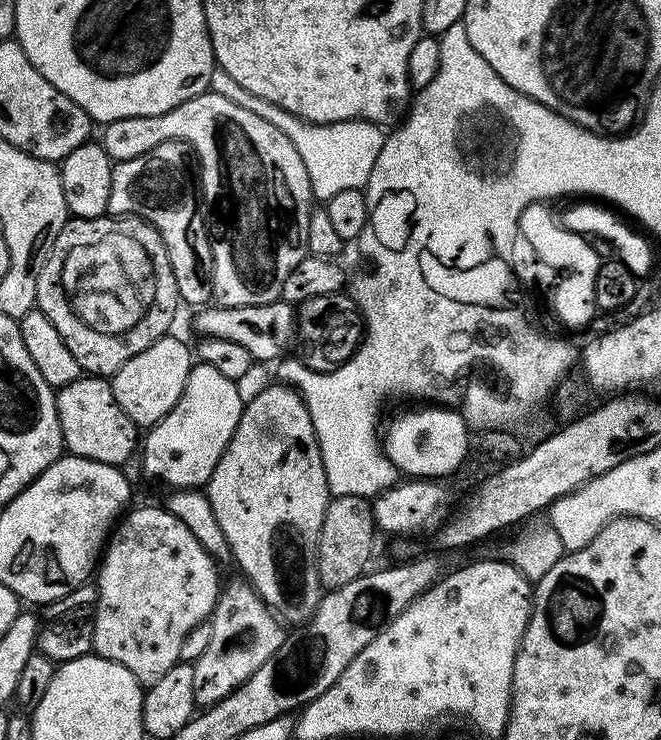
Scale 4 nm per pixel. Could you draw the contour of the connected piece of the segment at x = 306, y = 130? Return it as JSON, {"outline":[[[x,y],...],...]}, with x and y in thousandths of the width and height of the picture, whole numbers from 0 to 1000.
{"outline":[[[322,96],[316,120],[336,132],[348,132],[366,149],[378,149],[378,154],[390,154],[390,159],[402,159],[408,170],[421,170],[439,192],[445,192],[445,203],[457,214],[457,224],[463,224],[463,235],[469,235],[472,264],[480,272],[493,273],[505,268],[516,257],[549,255],[560,241],[560,230],[566,230],[566,219],[572,219],[572,208],[578,208],[578,197],[584,188],[584,178],[576,169],[563,168],[557,162],[525,162],[504,168],[467,168],[466,164],[378,127],[378,122],[366,122],[348,100]]]}

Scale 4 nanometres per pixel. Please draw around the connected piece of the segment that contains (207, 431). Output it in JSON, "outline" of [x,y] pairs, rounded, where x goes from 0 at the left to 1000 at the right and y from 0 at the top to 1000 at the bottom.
{"outline":[[[292,491],[287,505],[281,511],[281,522],[275,527],[275,538],[259,551],[239,572],[222,580],[219,592],[215,595],[215,611],[218,605],[218,638],[230,649],[242,654],[256,654],[260,662],[274,659],[303,659],[313,655],[315,647],[324,641],[324,630],[336,619],[348,592],[363,569],[363,561],[369,558],[371,536],[363,536],[365,520],[356,514],[342,511],[324,495]]]}

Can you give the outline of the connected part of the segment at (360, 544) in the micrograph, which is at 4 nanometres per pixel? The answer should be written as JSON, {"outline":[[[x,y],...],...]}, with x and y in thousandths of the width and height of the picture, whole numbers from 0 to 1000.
{"outline":[[[510,670],[498,674],[487,722],[481,732],[481,776],[484,788],[501,797],[536,786],[536,781],[558,772],[563,757],[563,734],[572,726],[563,681],[548,670]]]}

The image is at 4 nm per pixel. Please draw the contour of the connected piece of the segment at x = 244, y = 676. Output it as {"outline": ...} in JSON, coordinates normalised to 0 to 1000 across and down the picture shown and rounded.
{"outline":[[[374,782],[351,784],[337,791],[333,807],[327,809],[327,818],[318,834],[321,843],[318,868],[306,886],[290,897],[293,905],[293,943],[304,958],[319,957],[321,953],[336,949],[356,930],[365,930],[384,911],[384,905],[393,904],[401,895],[408,895],[413,884],[433,869],[431,845],[422,832],[402,819],[402,814],[387,796],[375,788]]]}

